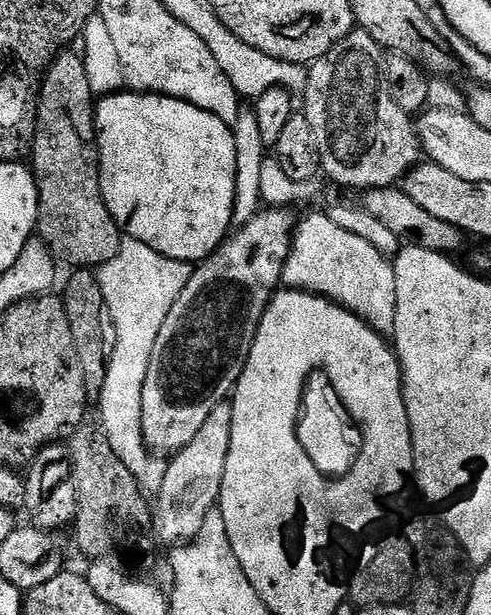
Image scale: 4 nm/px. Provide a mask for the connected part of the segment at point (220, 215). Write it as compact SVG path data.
M111 92L101 99L96 106L96 117L98 119L98 167L100 168L100 188L102 189L102 195L104 196L104 204L108 204L108 212L112 212L112 216L116 220L119 230L125 232L135 243L147 246L150 250L155 250L158 254L163 254L166 260L169 260L174 264L182 264L178 262L194 262L193 264L201 264L226 241L228 235L232 230L233 218L233 204L236 200L236 144L234 143L234 131L231 127L225 126L225 124L216 117L215 114L209 114L204 112L200 108L196 108L192 104L188 104L184 100L179 98L169 98L166 94L143 94L141 92Z

